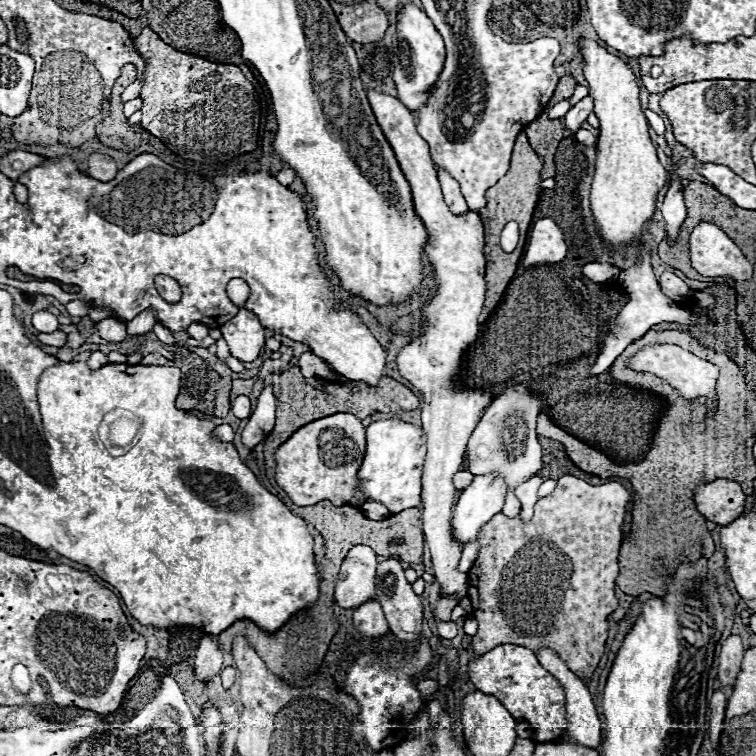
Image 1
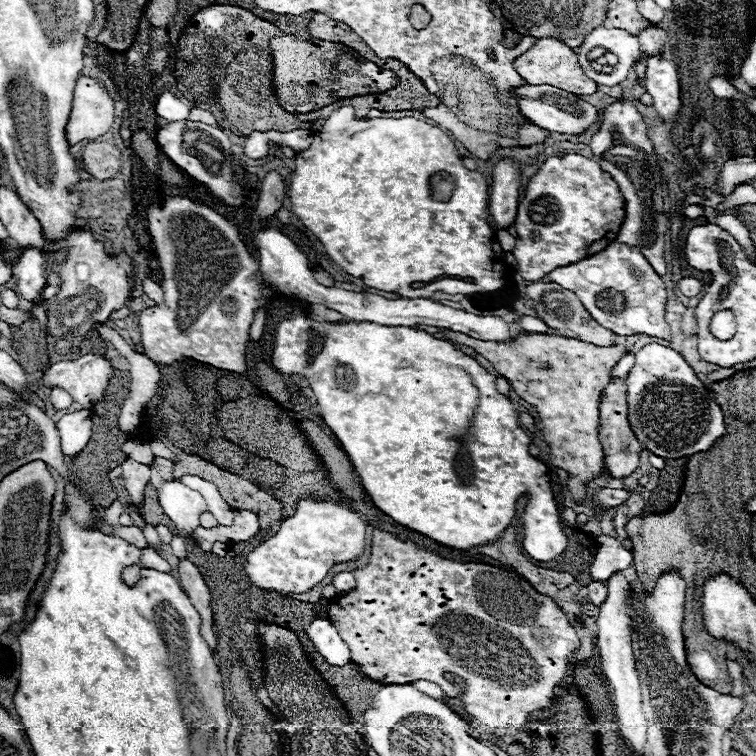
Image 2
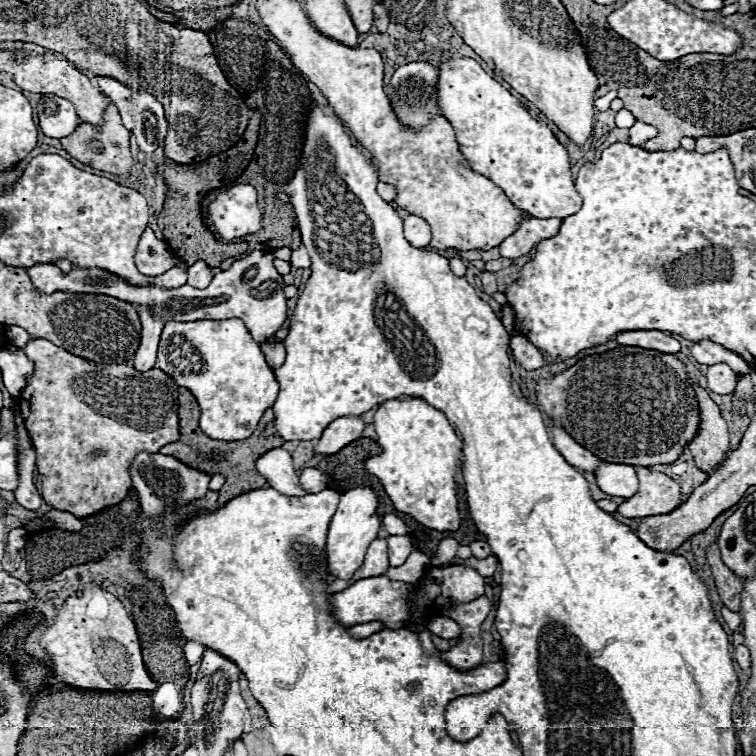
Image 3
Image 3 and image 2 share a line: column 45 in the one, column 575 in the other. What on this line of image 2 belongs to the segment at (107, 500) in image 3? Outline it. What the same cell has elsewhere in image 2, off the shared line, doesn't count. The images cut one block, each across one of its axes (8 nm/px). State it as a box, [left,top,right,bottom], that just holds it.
[446,330,624,502]

